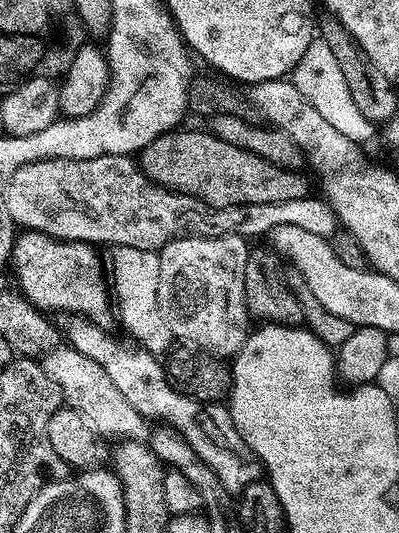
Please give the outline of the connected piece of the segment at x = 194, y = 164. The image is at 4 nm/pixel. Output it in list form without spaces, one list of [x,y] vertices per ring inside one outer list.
[[[172,130],[153,138],[149,146],[138,153],[137,164],[155,184],[160,184],[170,192],[180,192],[186,196],[197,198],[211,208],[225,206],[241,206],[242,204],[276,204],[277,202],[293,202],[305,200],[312,195],[311,184],[303,177],[302,171],[294,172],[281,166],[273,166],[273,162],[265,162],[257,154],[249,154],[245,150],[237,150],[237,146],[229,146],[229,142],[221,142],[210,130],[203,132],[183,132]]]

